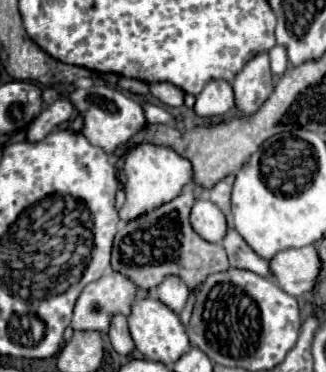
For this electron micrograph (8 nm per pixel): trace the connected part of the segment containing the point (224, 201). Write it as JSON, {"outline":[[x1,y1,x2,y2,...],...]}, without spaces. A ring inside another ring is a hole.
{"outline":[[229,174,227,178,223,178,221,182,217,182,217,184,207,192,207,198,209,198,213,204,217,204,217,208,219,208,225,216,231,214,231,188,233,188,233,180,235,180,235,176]]}

